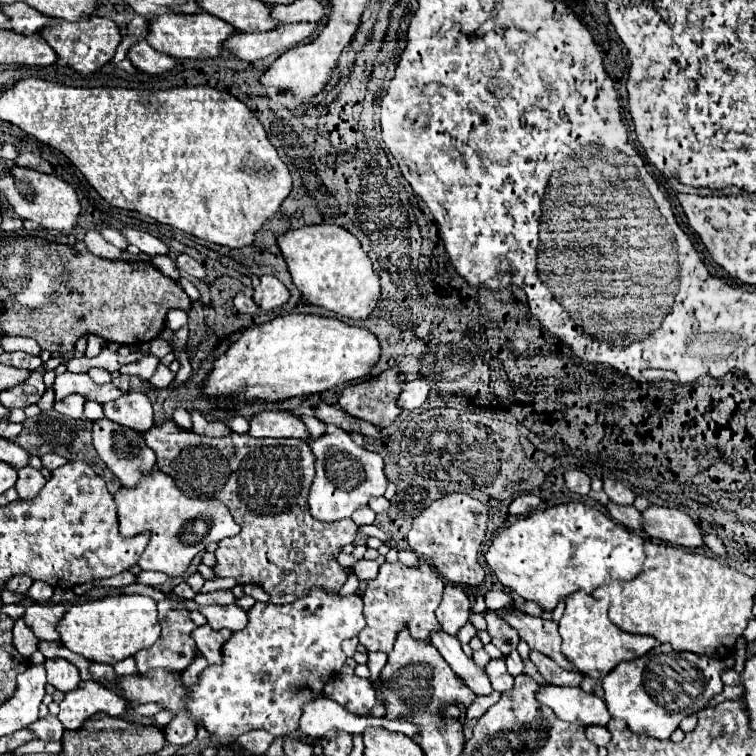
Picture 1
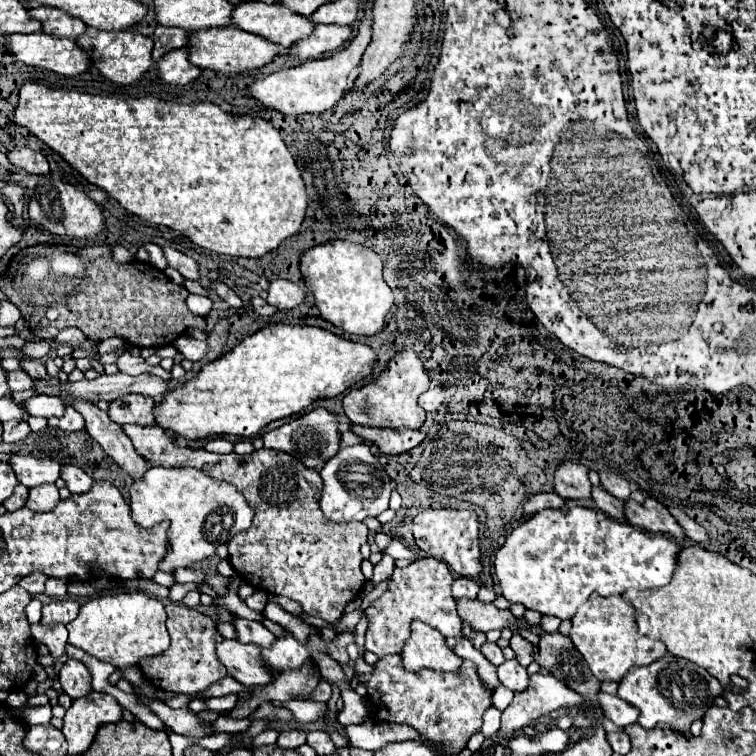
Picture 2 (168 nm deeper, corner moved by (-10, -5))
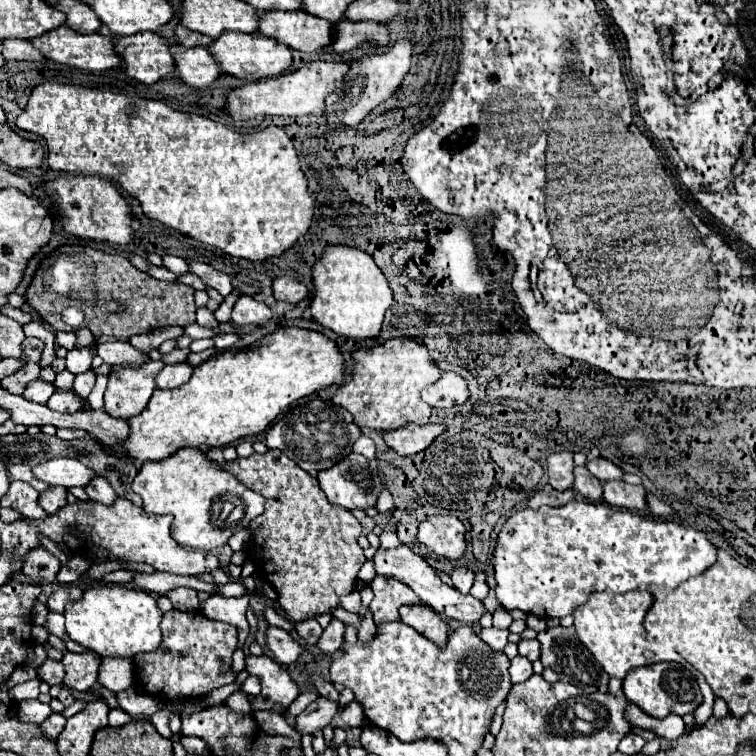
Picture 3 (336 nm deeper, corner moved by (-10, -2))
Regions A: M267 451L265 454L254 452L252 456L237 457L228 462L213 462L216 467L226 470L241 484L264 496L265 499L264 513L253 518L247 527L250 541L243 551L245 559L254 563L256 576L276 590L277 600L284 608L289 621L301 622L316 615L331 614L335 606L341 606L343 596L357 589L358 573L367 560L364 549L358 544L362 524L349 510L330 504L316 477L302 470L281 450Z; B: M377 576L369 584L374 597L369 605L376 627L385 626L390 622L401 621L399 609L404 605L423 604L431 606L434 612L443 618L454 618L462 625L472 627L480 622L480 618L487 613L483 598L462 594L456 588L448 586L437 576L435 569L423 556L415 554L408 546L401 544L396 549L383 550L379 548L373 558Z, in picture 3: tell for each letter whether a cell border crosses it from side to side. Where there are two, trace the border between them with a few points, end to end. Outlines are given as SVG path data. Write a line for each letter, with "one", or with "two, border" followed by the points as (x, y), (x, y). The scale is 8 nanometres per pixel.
A: one
B: two, border (377, 575), (391, 575), (403, 581), (423, 602)

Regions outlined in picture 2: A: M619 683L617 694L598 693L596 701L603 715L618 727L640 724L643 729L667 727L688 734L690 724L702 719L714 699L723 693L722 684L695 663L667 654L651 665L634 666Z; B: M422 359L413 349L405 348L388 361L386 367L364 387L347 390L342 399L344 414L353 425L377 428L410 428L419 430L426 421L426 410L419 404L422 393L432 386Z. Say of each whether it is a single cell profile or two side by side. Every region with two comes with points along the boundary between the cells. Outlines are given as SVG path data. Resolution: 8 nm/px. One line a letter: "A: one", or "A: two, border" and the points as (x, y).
A: two, border (616, 695), (626, 700), (639, 713), (637, 723)
B: one

